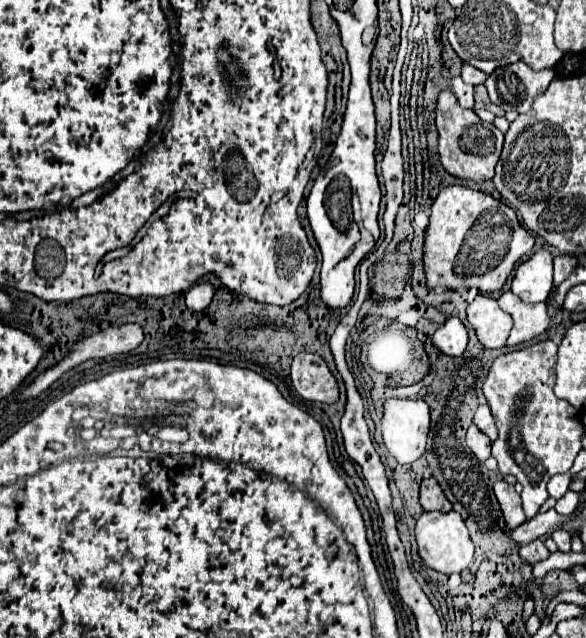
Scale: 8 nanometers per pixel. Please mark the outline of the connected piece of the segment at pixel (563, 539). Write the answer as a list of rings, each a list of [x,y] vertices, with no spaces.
[[[556,530],[554,536],[552,536],[552,540],[556,542],[558,550],[562,550],[562,552],[570,550],[570,534],[566,530]]]

